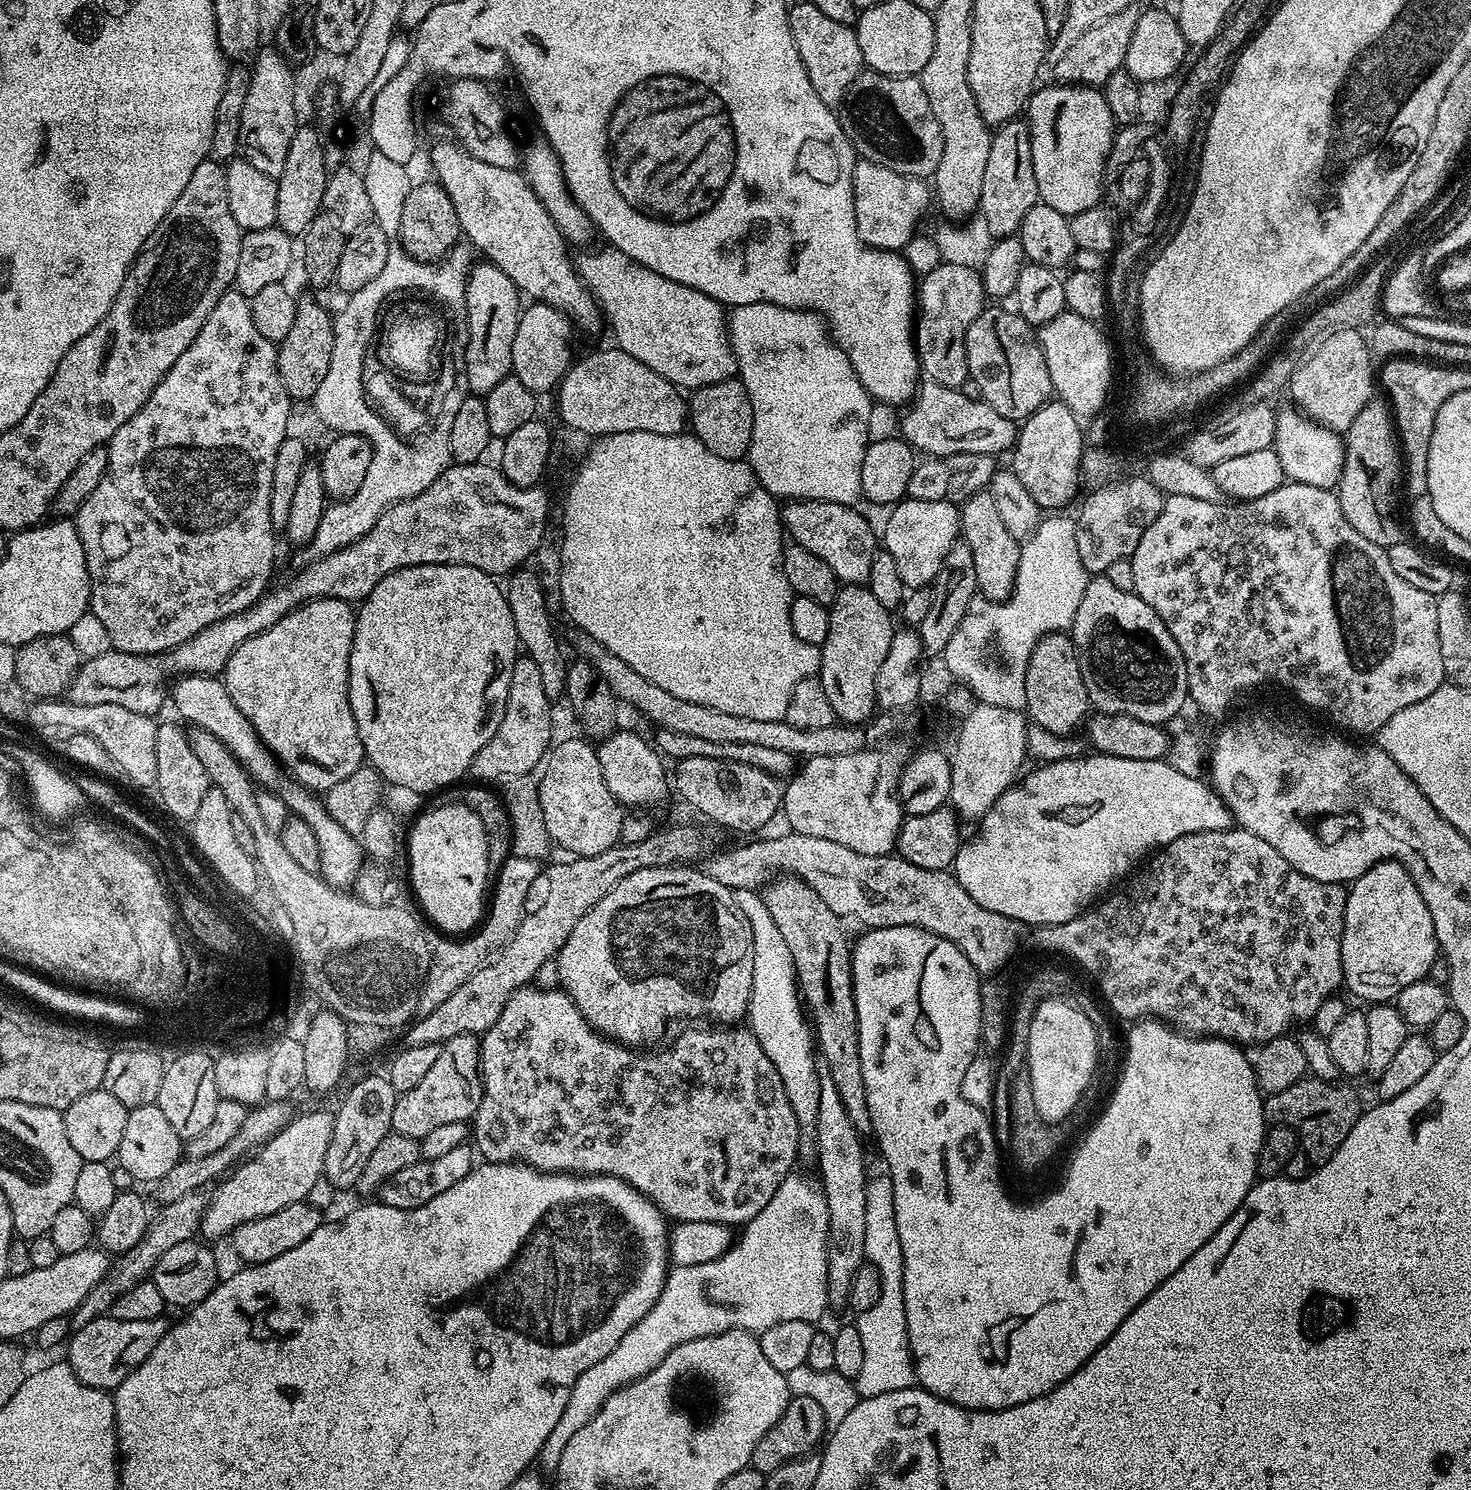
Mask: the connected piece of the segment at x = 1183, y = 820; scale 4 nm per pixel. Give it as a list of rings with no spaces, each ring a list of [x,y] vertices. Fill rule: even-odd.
[[[1084,754],[1079,759],[1041,763],[1036,766],[1036,769],[1028,777],[1025,775],[1019,782],[1007,788],[1002,794],[1002,798],[998,798],[998,802],[994,802],[992,809],[985,814],[983,820],[979,821],[980,833],[973,840],[965,839],[961,843],[960,852],[956,856],[954,865],[954,875],[956,881],[966,890],[966,894],[970,894],[970,898],[974,898],[974,902],[978,902],[978,906],[986,906],[1012,920],[1019,920],[1024,926],[1028,926],[1028,924],[1047,926],[1048,904],[1076,904],[1076,900],[1084,900],[1084,896],[1092,896],[1092,876],[1113,876],[1115,880],[1119,881],[1121,878],[1127,877],[1149,854],[1163,850],[1167,844],[1186,834],[1213,832],[1233,827],[1232,812],[1222,802],[1222,798],[1216,793],[1216,789],[1212,787],[1211,783],[1205,782],[1199,776],[1190,777],[1182,774],[1179,770],[1174,770],[1174,767],[1168,764],[1167,759],[1138,762],[1134,758],[1118,758],[1103,754],[1091,755]],[[1064,872],[1080,872],[1080,892],[1076,892],[1076,888],[1068,888],[1068,896],[1064,896],[1064,884],[1060,884],[1060,888],[1056,888],[1056,876],[1064,876]]]

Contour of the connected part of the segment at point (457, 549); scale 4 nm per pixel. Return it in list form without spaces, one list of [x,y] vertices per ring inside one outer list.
[[[488,462],[453,463],[445,468],[443,474],[433,484],[426,486],[422,494],[398,502],[385,510],[376,519],[371,530],[362,534],[362,538],[358,538],[350,546],[339,548],[334,554],[313,559],[310,562],[312,564],[298,573],[293,580],[286,581],[281,588],[273,587],[265,591],[264,595],[259,596],[246,610],[206,626],[206,630],[182,642],[182,646],[174,646],[168,652],[161,652],[159,656],[135,656],[107,650],[108,652],[100,652],[89,660],[87,657],[76,671],[76,676],[68,687],[66,699],[78,706],[123,706],[125,710],[134,710],[134,714],[155,717],[156,711],[169,699],[170,681],[173,678],[185,674],[214,676],[223,673],[224,667],[228,665],[230,654],[234,654],[234,650],[238,650],[242,642],[262,634],[262,630],[270,630],[274,622],[280,622],[282,618],[286,618],[286,614],[290,614],[302,604],[310,603],[311,600],[334,598],[362,602],[368,597],[370,590],[374,590],[374,586],[378,586],[382,578],[386,578],[386,574],[394,574],[394,570],[423,564],[465,564],[474,566],[493,578],[501,578],[500,576],[504,575],[507,577],[533,559],[535,551],[538,550],[538,542],[542,542],[544,531],[550,526],[548,496],[542,489],[543,487],[540,486],[535,488],[514,486],[514,482],[507,480],[499,467],[492,465],[491,468]]]

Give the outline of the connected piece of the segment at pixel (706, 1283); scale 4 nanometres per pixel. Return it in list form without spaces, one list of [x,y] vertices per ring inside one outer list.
[[[798,1172],[789,1173],[788,1177],[779,1184],[779,1188],[774,1192],[774,1197],[770,1198],[770,1202],[754,1218],[743,1225],[741,1236],[739,1234],[738,1239],[727,1249],[720,1259],[703,1262],[702,1265],[686,1266],[685,1268],[673,1267],[669,1271],[662,1294],[654,1302],[654,1306],[648,1311],[646,1318],[638,1321],[624,1335],[622,1342],[618,1342],[618,1346],[614,1346],[614,1350],[610,1354],[606,1354],[606,1358],[602,1358],[602,1362],[594,1362],[594,1366],[590,1366],[590,1370],[583,1372],[578,1378],[578,1382],[574,1382],[574,1386],[570,1390],[570,1398],[566,1402],[566,1410],[562,1410],[562,1418],[558,1418],[557,1424],[554,1425],[554,1431],[550,1434],[550,1438],[546,1438],[546,1446],[542,1446],[538,1457],[539,1467],[545,1473],[547,1473],[546,1471],[548,1471],[548,1474],[555,1473],[558,1462],[562,1458],[562,1450],[566,1446],[566,1442],[570,1442],[570,1438],[574,1438],[574,1434],[578,1434],[578,1430],[582,1430],[582,1426],[586,1426],[586,1422],[590,1422],[590,1418],[594,1418],[594,1414],[598,1414],[598,1410],[606,1402],[606,1398],[610,1398],[610,1394],[614,1394],[622,1386],[626,1386],[646,1374],[650,1374],[650,1370],[654,1370],[654,1366],[658,1366],[658,1362],[662,1362],[662,1358],[666,1358],[666,1354],[670,1354],[670,1350],[674,1350],[674,1346],[682,1346],[682,1342],[690,1342],[694,1338],[706,1338],[715,1333],[734,1330],[735,1328],[744,1328],[747,1332],[759,1334],[770,1329],[772,1326],[778,1325],[779,1322],[806,1321],[811,1324],[817,1323],[816,1320],[821,1318],[824,1310],[827,1310],[829,1305],[827,1298],[827,1240],[829,1218],[824,1192],[814,1180],[813,1182],[804,1176],[798,1175]]]

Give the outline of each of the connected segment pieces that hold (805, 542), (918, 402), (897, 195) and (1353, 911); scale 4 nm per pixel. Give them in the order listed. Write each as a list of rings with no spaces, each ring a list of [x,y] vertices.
[[[793,500],[785,503],[782,508],[782,523],[787,539],[793,544],[810,550],[834,570],[837,581],[841,585],[850,584],[867,585],[870,578],[870,570],[874,566],[874,554],[878,551],[878,536],[872,533],[868,520],[860,512],[855,512],[855,507],[839,504],[838,502],[826,502],[825,500]]]
[[[925,379],[916,389],[915,396],[910,403],[903,409],[904,417],[900,420],[899,435],[912,445],[917,453],[925,457],[949,456],[950,454],[982,454],[983,456],[999,457],[1000,452],[1007,453],[1016,443],[1018,431],[1017,421],[1006,418],[998,414],[982,399],[975,400],[970,398],[967,391],[947,388],[938,382]]]
[[[857,159],[852,175],[854,190],[854,218],[858,234],[871,248],[884,248],[887,252],[902,250],[917,235],[920,219],[930,204],[930,184],[927,179],[898,174],[890,166]]]
[[[1377,860],[1366,874],[1351,881],[1344,898],[1344,929],[1340,943],[1340,957],[1344,971],[1344,984],[1360,1000],[1367,1002],[1392,1002],[1397,994],[1406,990],[1410,982],[1425,979],[1431,970],[1431,963],[1438,955],[1434,934],[1434,922],[1430,910],[1418,892],[1418,886],[1410,874],[1397,860]]]

